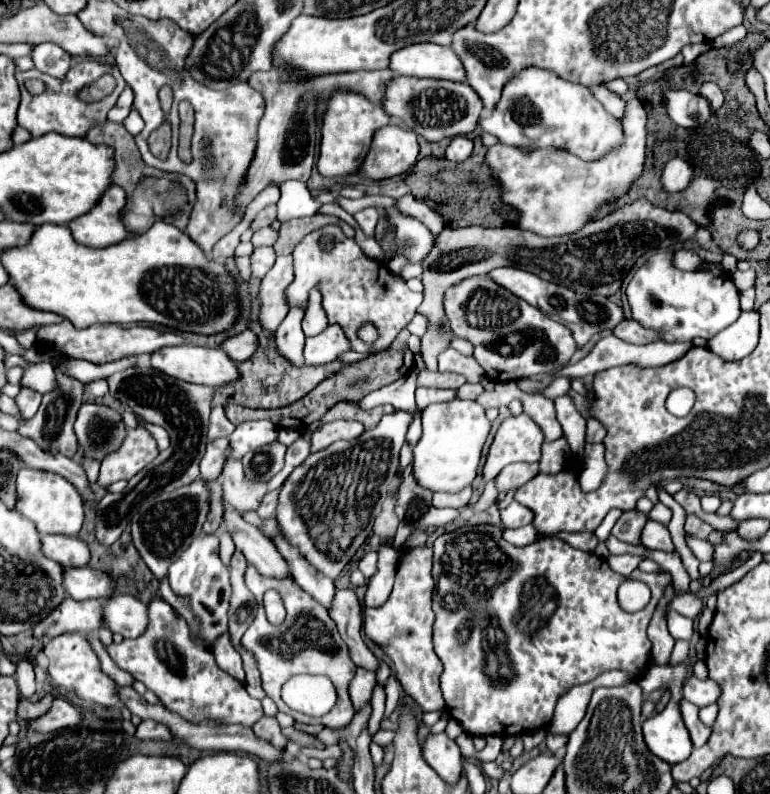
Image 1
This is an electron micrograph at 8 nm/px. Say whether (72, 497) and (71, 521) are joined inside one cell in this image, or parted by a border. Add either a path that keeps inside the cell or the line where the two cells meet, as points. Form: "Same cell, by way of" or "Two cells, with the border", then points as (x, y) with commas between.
Same cell, by way of (75, 509)

